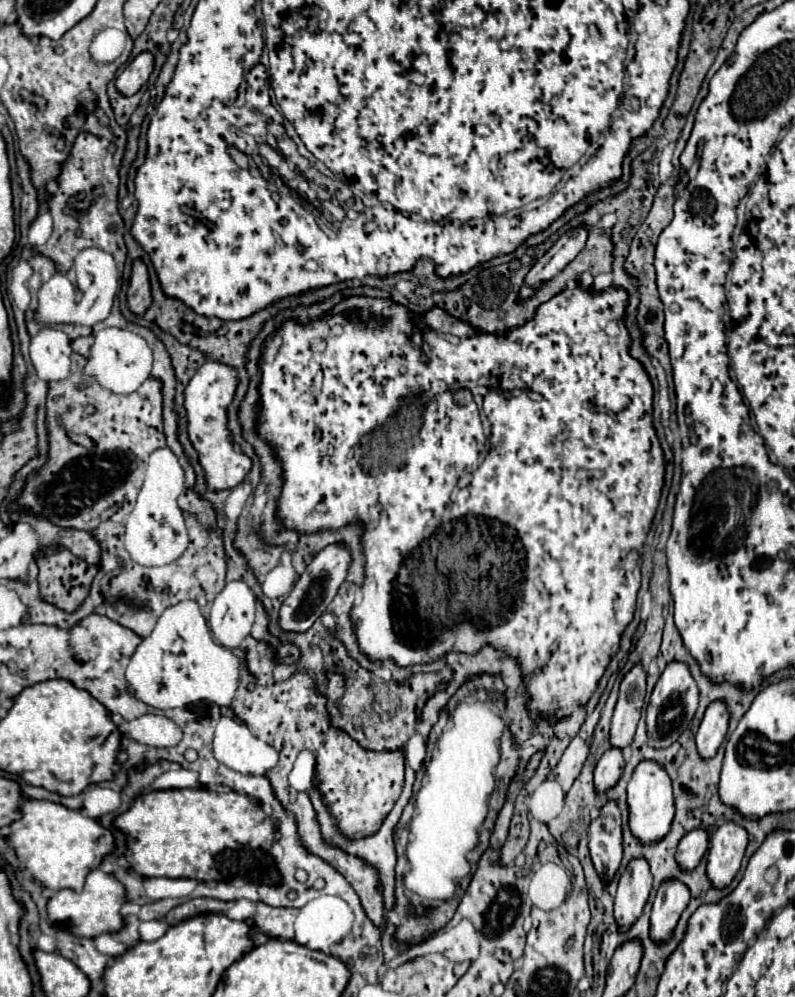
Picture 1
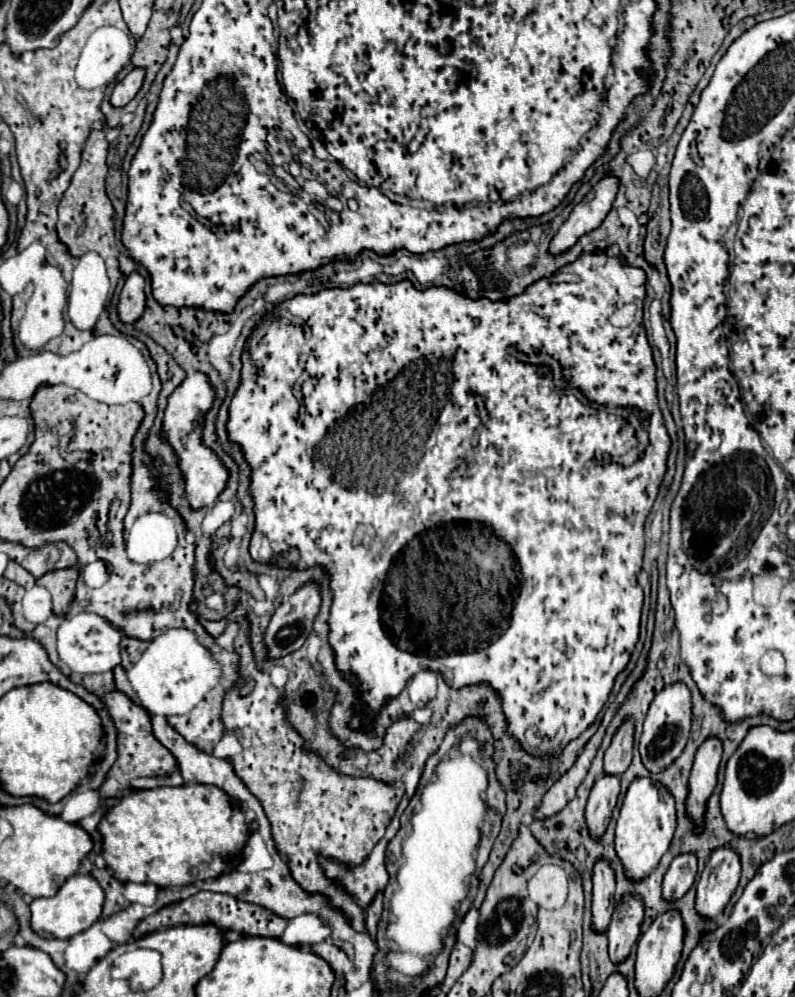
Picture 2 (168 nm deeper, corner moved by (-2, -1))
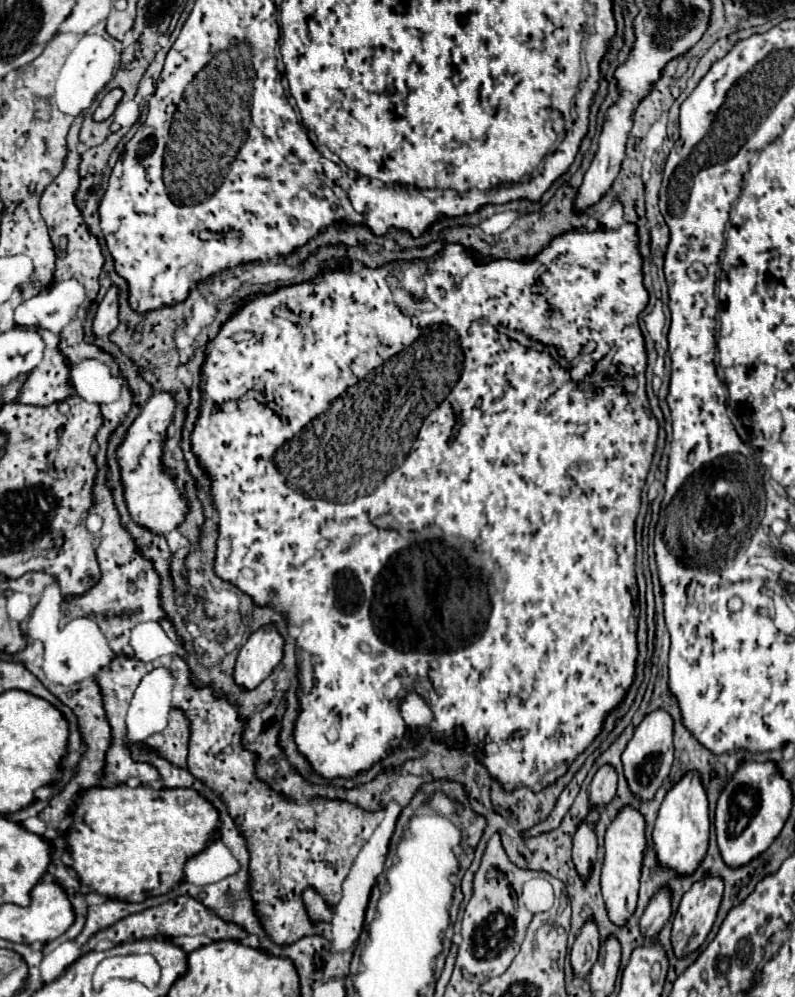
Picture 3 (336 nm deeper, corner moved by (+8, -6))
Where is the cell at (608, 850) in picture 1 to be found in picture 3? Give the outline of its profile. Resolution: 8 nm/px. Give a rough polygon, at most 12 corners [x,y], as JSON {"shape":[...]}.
{"shape":[[594,921],[576,937],[570,963],[574,977],[586,979],[598,959]]}

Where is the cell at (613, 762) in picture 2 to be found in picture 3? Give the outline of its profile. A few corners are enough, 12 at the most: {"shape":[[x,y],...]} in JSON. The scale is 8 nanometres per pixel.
{"shape":[[600,767],[590,785],[590,807],[602,809],[616,795],[616,771]]}

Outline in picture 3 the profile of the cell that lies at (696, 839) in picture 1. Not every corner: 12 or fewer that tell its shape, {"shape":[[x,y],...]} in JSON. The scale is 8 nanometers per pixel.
{"shape":[[658,891],[640,917],[642,937],[656,937],[670,919],[670,895]]}

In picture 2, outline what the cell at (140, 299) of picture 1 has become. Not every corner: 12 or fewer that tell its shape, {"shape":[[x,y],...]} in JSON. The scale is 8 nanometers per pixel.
{"shape":[[126,278],[120,294],[122,322],[134,324],[144,314],[144,278]]}

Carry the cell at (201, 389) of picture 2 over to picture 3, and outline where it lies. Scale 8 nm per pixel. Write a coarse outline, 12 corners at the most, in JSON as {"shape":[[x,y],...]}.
{"shape":[[154,393],[118,447],[134,523],[168,535],[186,515],[162,467],[174,399]]}

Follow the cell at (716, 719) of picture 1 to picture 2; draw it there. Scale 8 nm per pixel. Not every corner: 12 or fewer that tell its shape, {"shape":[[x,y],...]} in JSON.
{"shape":[[708,736],[690,774],[688,816],[702,826],[716,786],[722,740]]}

